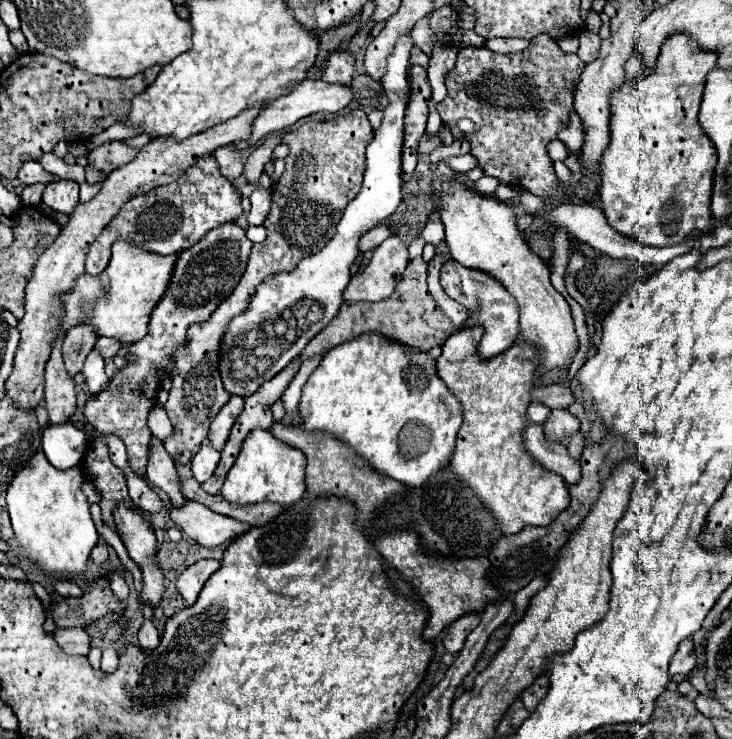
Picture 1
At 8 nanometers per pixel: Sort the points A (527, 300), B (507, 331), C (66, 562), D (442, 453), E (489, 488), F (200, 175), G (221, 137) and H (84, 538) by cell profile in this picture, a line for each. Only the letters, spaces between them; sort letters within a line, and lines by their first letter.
A
B
C H
D
E
F
G

